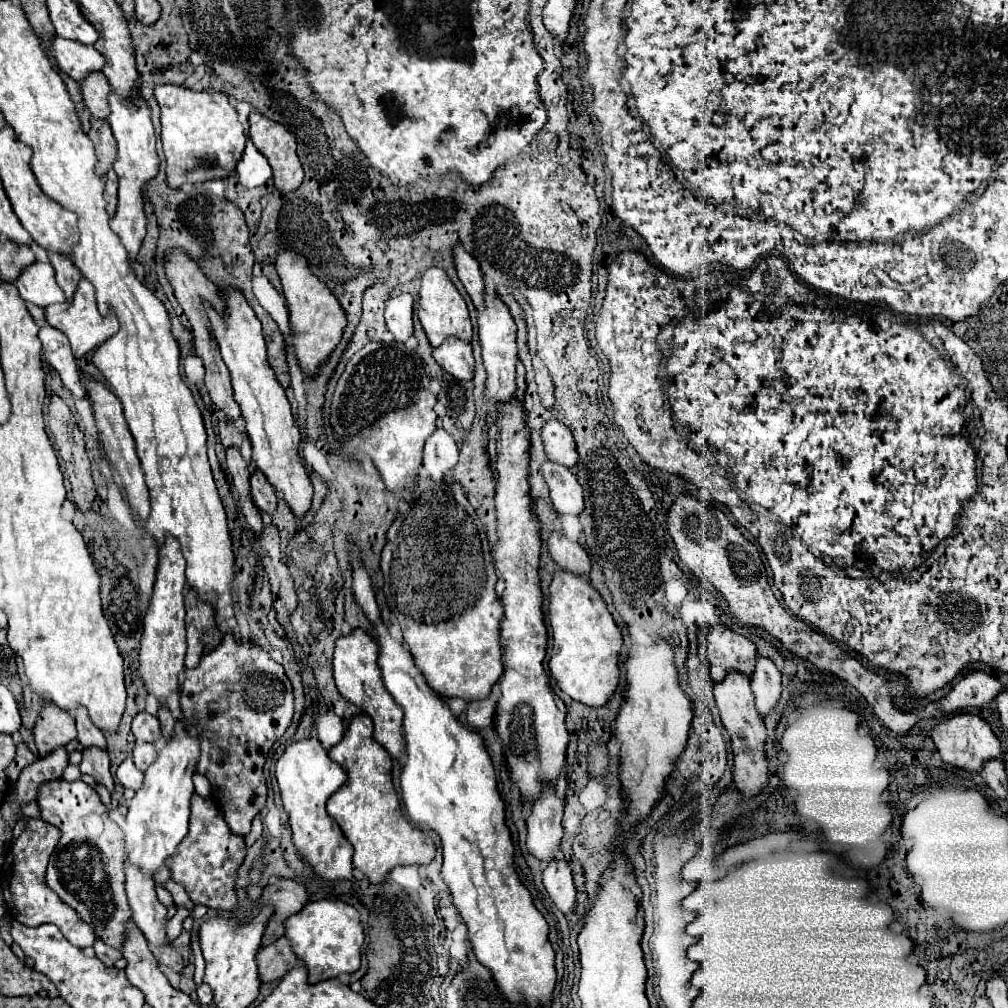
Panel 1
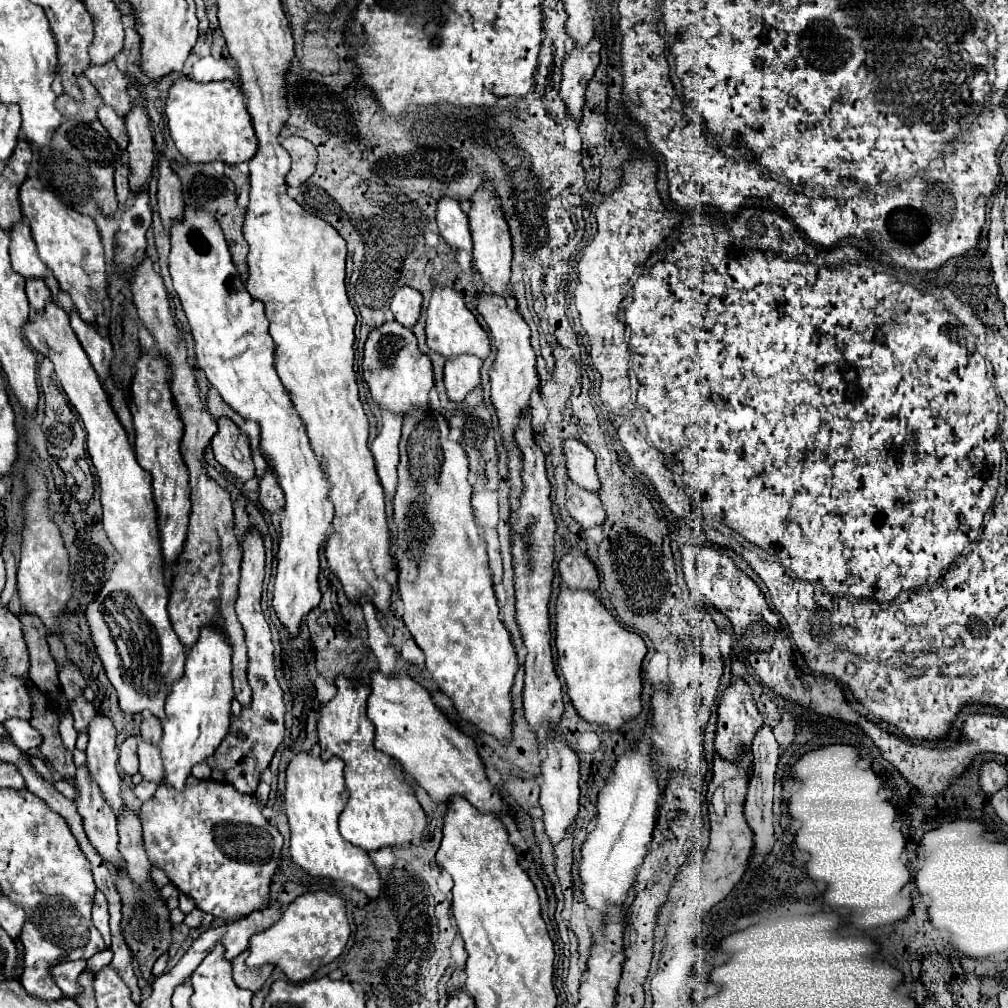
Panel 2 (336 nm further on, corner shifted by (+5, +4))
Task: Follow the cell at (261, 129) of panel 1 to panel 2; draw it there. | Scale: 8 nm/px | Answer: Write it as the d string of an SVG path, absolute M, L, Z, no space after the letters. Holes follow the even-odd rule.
M286 137L282 141L282 147L292 157L292 169L286 175L286 183L290 187L300 187L316 169L316 149L312 149L312 143L304 137Z

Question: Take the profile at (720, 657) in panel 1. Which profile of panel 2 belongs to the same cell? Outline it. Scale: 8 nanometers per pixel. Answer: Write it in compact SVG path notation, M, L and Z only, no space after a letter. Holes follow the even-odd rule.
M736 675L732 677L730 685L724 689L724 695L718 701L718 711L716 713L718 713L718 719L716 719L714 745L722 753L722 757L726 757L726 759L736 757L736 753L740 753L744 745L750 745L756 729L760 729L760 725L764 723L762 715L760 715L760 711L754 703L750 685L742 677L736 677Z

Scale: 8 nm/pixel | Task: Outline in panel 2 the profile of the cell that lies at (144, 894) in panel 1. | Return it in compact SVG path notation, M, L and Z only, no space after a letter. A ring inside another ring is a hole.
M98 715L96 721L88 727L90 743L86 749L86 767L92 775L92 779L98 783L104 799L112 807L114 815L120 819L124 815L126 803L120 795L120 785L122 779L118 775L116 763L118 763L118 753L116 753L116 729L110 723L108 717Z

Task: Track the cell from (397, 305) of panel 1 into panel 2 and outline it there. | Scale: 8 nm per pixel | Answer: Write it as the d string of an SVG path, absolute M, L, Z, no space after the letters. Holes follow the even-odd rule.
M412 287L398 289L392 299L392 305L390 305L394 319L408 329L418 321L420 309L422 309L422 295L420 295L420 291L416 291Z

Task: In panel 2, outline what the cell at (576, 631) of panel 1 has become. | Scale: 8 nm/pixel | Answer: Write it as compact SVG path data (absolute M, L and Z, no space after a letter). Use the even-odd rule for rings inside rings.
M568 587L560 591L556 601L556 649L568 695L586 721L604 723L610 731L618 731L624 721L640 713L640 665L646 643L638 633L620 627L596 593Z

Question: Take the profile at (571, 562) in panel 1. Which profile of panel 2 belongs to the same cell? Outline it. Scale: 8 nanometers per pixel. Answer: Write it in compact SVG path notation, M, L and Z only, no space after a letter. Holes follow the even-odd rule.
M568 553L560 559L558 563L558 569L560 569L560 575L562 575L562 581L566 587L570 589L588 589L588 591L598 591L598 571L594 567L594 563L578 553Z

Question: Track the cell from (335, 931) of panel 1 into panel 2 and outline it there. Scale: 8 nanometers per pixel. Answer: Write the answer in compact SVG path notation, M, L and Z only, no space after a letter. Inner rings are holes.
M326 891L304 893L286 907L282 917L272 927L250 937L250 955L246 965L278 965L292 983L300 983L310 979L320 967L332 963L344 951L348 937L350 925L344 901Z

